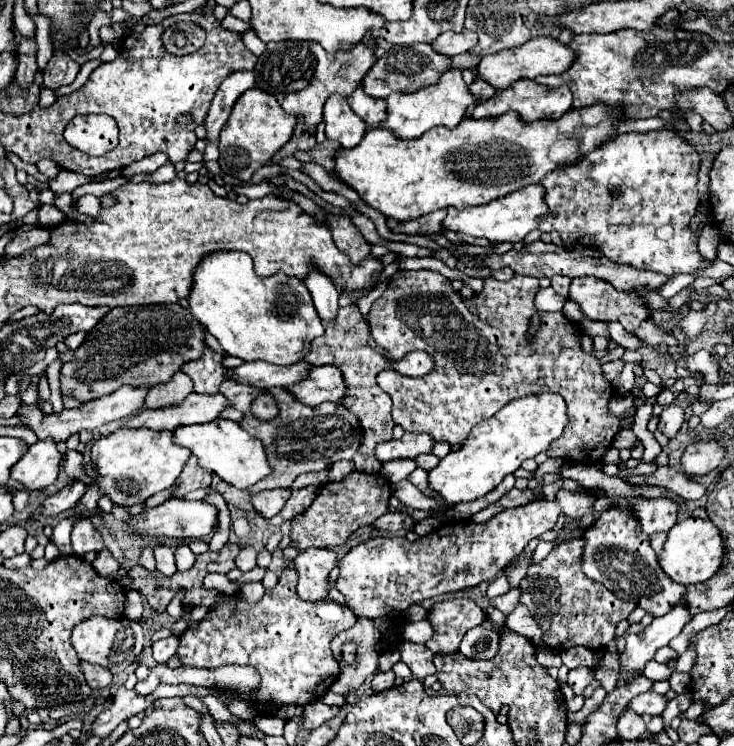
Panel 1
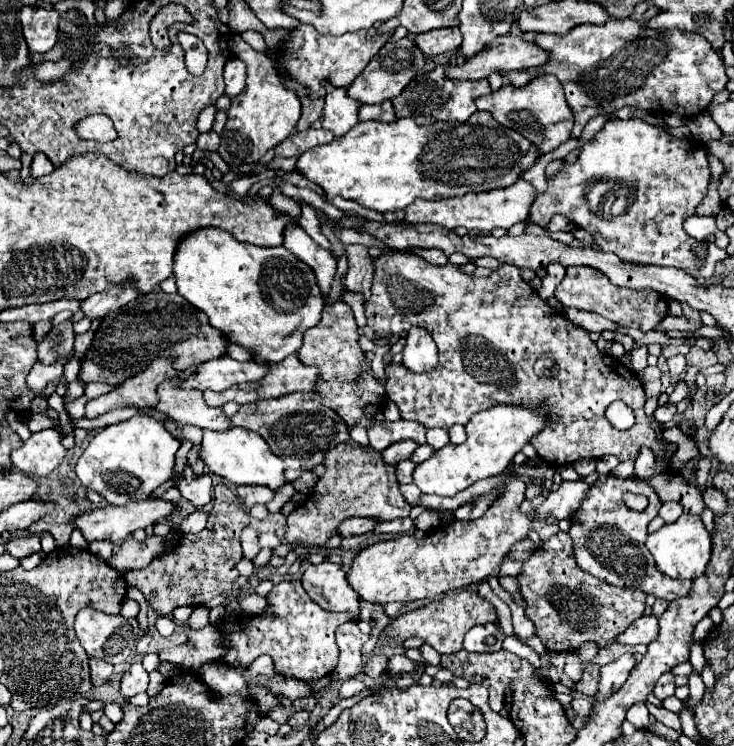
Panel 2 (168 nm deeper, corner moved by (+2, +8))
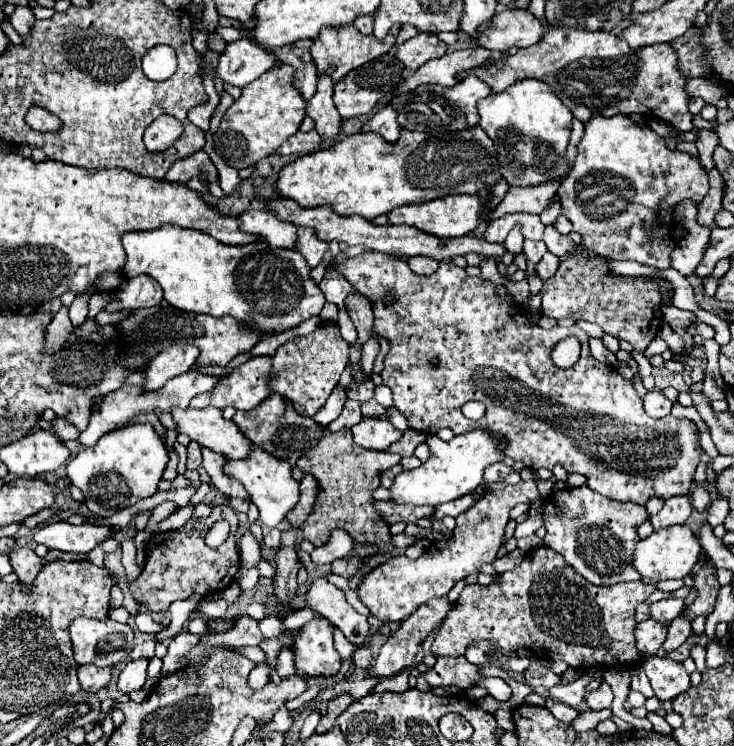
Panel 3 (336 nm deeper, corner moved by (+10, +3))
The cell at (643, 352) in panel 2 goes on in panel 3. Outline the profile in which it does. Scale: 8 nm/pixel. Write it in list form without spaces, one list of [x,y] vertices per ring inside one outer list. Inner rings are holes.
[[[574,256],[568,258],[566,262],[560,262],[558,272],[544,282],[542,288],[542,312],[550,318],[562,320],[562,318],[572,318],[572,320],[586,320],[592,324],[598,324],[604,334],[612,334],[620,340],[628,340],[636,352],[644,352],[648,344],[656,338],[660,326],[662,326],[662,296],[654,284],[650,284],[646,278],[612,278],[606,276],[608,268],[594,258],[586,256]]]

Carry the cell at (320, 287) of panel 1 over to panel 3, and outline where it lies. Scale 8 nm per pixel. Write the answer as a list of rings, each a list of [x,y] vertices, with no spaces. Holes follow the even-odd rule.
[[[246,210],[240,214],[240,230],[248,234],[262,234],[264,242],[272,248],[288,248],[298,250],[296,246],[296,226],[284,220],[278,220],[274,212],[266,210]]]

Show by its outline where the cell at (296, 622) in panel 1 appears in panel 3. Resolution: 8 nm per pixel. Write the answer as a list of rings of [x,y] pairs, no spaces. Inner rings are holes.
[[[312,618],[296,632],[294,636],[296,640],[292,642],[290,650],[294,652],[294,662],[298,672],[304,672],[308,676],[320,676],[320,674],[334,676],[340,670],[340,654],[334,648],[332,634],[334,634],[334,626],[326,618]]]

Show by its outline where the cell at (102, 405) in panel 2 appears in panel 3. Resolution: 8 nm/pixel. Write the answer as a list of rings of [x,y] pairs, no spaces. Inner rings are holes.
[[[170,346],[150,362],[150,366],[146,368],[146,382],[142,388],[146,392],[162,388],[170,378],[188,372],[190,366],[196,362],[196,358],[198,358],[196,346]]]

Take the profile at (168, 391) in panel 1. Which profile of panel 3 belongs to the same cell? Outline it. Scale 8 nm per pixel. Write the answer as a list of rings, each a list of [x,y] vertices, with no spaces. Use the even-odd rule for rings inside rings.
[[[172,408],[172,418],[178,434],[186,434],[190,440],[212,452],[220,452],[226,458],[244,458],[252,448],[238,426],[232,420],[224,420],[222,410],[218,408]]]

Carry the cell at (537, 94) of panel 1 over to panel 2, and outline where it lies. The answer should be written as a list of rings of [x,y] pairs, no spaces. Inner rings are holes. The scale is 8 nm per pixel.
[[[538,75],[524,87],[504,85],[502,89],[476,99],[476,107],[480,111],[488,111],[500,125],[524,135],[538,149],[540,155],[546,155],[568,141],[574,125],[572,109],[566,101],[564,89],[560,87],[560,81],[554,75]]]

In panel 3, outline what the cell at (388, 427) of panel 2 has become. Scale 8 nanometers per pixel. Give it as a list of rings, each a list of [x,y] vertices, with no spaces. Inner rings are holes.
[[[364,418],[352,428],[354,442],[366,450],[386,450],[390,444],[402,438],[402,432],[396,430],[388,420]]]

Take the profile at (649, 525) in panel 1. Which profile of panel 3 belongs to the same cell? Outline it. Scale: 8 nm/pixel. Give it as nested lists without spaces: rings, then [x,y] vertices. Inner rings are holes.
[[[674,496],[674,498],[668,498],[664,508],[650,516],[648,520],[652,522],[652,526],[656,530],[660,528],[666,528],[666,526],[672,526],[672,524],[684,524],[686,518],[690,516],[692,512],[692,504],[690,504],[690,498],[688,496]]]

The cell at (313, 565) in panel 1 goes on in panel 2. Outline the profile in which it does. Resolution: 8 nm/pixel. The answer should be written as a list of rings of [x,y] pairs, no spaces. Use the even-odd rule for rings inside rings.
[[[330,561],[310,565],[302,575],[302,585],[322,609],[352,613],[350,621],[360,621],[360,595],[350,587],[340,565]]]

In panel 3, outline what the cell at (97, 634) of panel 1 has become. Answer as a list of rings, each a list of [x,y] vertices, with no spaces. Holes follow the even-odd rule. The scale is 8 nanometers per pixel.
[[[80,616],[70,624],[70,638],[78,664],[116,666],[132,652],[132,628],[114,620],[102,622]]]

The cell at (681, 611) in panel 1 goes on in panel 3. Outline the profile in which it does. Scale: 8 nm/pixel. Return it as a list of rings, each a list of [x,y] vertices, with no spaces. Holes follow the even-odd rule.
[[[602,682],[600,688],[594,690],[594,692],[586,698],[586,702],[588,702],[588,706],[590,706],[592,710],[610,708],[610,706],[612,706],[612,688],[610,688],[606,682]]]

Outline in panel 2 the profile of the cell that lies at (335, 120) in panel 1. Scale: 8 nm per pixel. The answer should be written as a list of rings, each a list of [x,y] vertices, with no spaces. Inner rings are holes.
[[[326,85],[326,97],[324,97],[324,115],[322,115],[322,127],[332,131],[336,137],[346,135],[356,123],[358,123],[358,109],[360,103],[354,99],[348,99],[344,95],[344,89],[338,89],[334,85]]]

